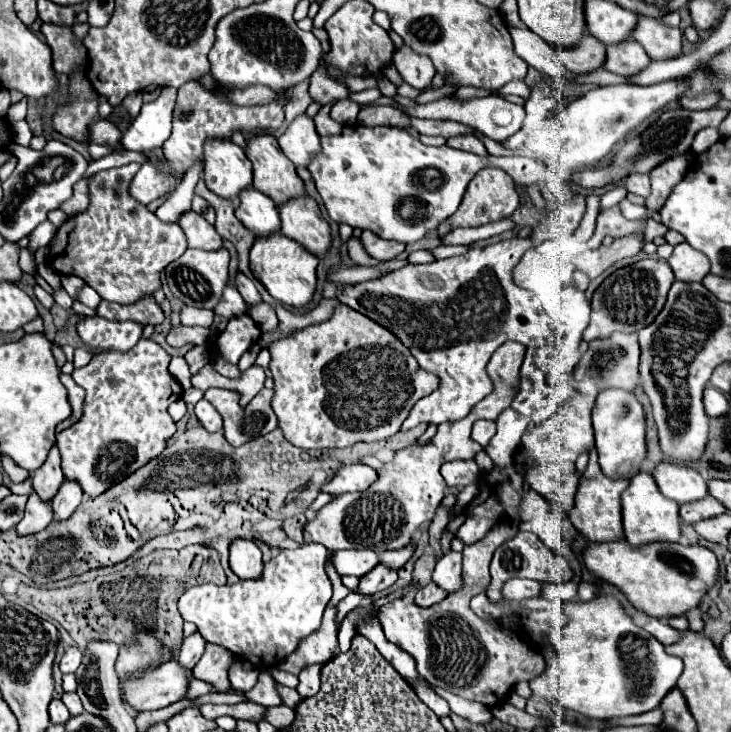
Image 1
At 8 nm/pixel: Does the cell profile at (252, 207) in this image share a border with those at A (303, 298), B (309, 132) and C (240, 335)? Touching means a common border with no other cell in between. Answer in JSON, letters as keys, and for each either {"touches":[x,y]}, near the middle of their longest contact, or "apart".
{"A":{"touches":[268,236]},"B":"apart","C":"apart"}

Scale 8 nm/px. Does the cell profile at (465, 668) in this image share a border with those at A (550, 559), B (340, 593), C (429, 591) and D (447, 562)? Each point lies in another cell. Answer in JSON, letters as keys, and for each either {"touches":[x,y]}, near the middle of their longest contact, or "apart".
{"A":{"touches":[491,560]},"B":"apart","C":{"touches":[427,606]},"D":{"touches":[461,574]}}

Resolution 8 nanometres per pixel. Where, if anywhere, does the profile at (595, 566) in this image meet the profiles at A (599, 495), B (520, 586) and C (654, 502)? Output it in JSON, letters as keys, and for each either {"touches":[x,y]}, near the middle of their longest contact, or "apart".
{"A":{"touches":[606,541]},"B":"apart","C":{"touches":[651,542]}}

